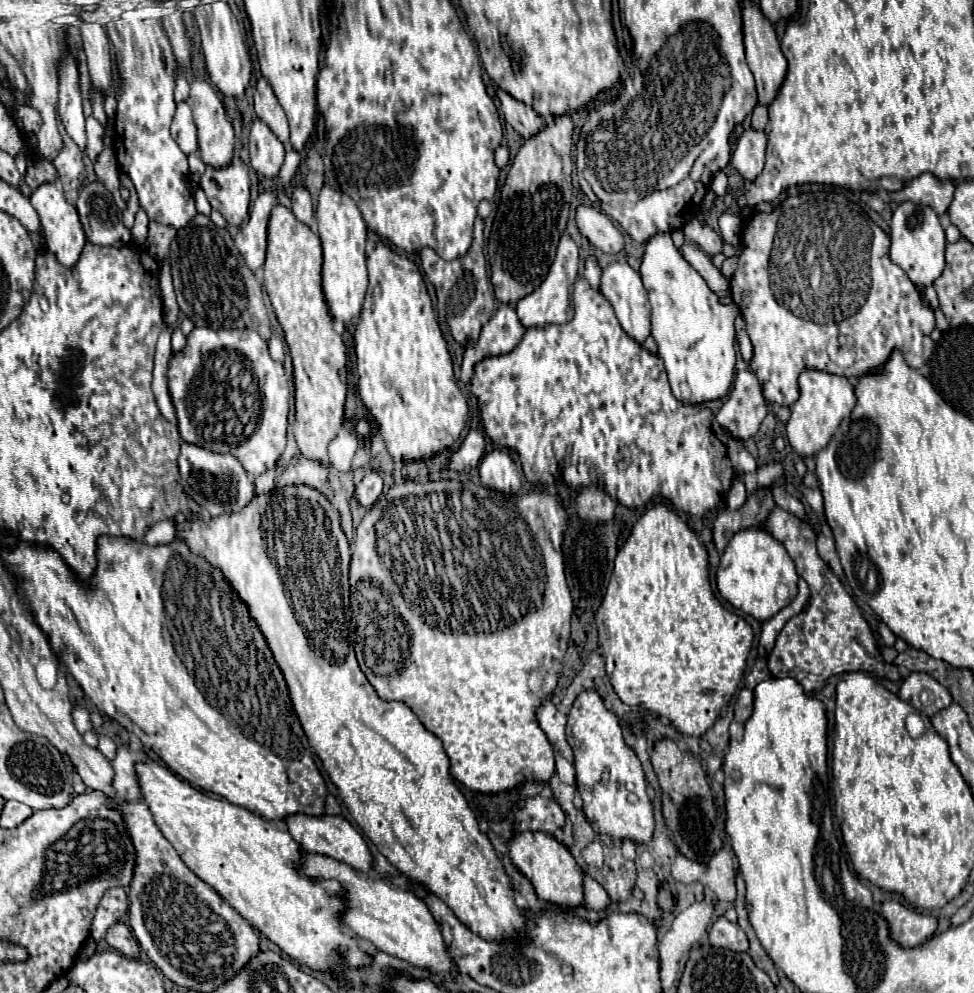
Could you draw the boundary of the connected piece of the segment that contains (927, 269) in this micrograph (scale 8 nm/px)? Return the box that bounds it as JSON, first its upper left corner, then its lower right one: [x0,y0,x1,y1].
[890,202,946,286]

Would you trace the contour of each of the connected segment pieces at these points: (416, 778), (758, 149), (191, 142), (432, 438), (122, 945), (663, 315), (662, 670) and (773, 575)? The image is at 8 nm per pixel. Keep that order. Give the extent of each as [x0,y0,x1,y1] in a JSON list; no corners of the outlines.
[[176,486,526,940],[732,130,766,180],[172,102,198,154],[354,242,468,460],[106,922,140,958],[640,234,736,404],[596,504,754,736],[716,526,798,622]]

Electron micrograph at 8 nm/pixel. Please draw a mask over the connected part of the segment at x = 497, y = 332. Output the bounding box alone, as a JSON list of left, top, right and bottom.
[462,304,524,382]

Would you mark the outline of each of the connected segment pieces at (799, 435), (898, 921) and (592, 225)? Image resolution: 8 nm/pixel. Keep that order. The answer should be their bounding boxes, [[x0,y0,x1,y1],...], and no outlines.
[[786,370,854,456],[880,900,938,948],[576,204,624,254]]

